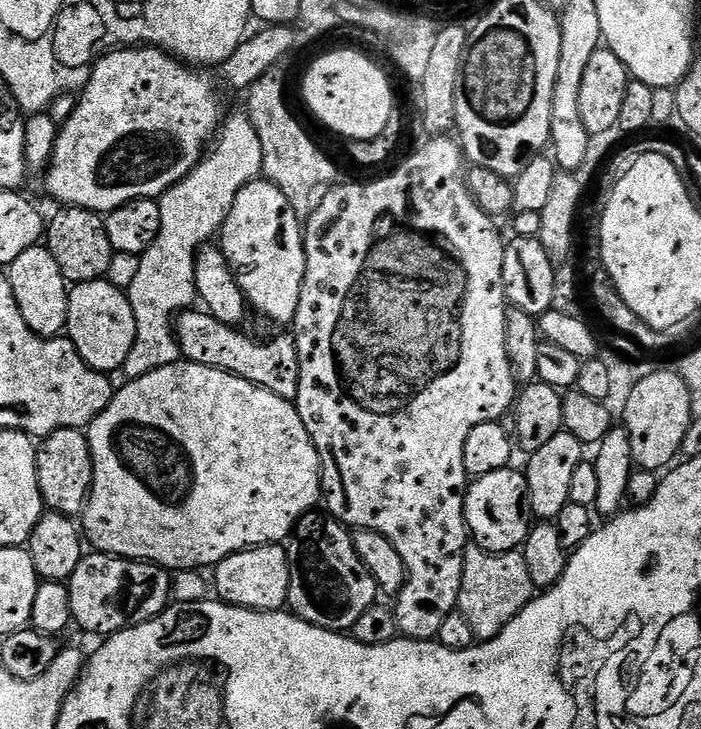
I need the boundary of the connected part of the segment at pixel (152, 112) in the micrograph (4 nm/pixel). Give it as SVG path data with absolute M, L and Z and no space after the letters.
M124 46L119 50L109 51L100 57L95 64L92 65L88 82L84 85L79 93L80 101L76 104L76 109L67 113L66 119L63 121L62 127L58 132L58 139L54 150L52 151L52 161L46 169L48 175L48 192L56 200L61 200L61 205L70 208L85 208L91 212L96 212L98 206L94 201L88 200L87 184L91 182L92 176L97 176L96 184L100 188L104 188L104 209L105 213L114 211L115 208L121 208L124 204L129 204L135 200L151 200L159 198L164 193L169 192L172 187L182 178L186 178L186 174L190 174L190 170L196 164L199 164L205 155L206 149L209 147L208 139L216 132L216 127L220 124L220 100L216 97L216 92L212 89L212 80L208 76L199 76L199 71L193 70L191 67L183 66L175 59L161 52L159 49L151 46Z

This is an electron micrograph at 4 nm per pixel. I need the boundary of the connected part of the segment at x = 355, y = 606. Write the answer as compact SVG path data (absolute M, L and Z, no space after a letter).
M313 510L307 512L305 516L301 516L295 528L292 530L292 535L288 537L286 543L283 545L284 553L288 559L288 603L287 607L290 609L293 616L297 616L300 620L306 621L308 624L313 624L315 628L324 628L328 632L339 632L341 634L347 633L354 626L354 622L358 622L358 618L362 618L362 614L366 614L368 608L373 607L377 603L378 585L373 580L367 570L362 570L361 565L354 559L354 540L353 537L346 531L345 525L338 520L333 520L331 515L323 514L319 516L319 511Z

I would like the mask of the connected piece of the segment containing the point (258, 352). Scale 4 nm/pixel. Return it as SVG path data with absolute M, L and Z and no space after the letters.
M184 310L175 317L174 335L178 352L187 363L201 364L229 372L231 376L242 378L258 388L264 388L283 400L295 401L298 390L298 354L296 343L291 335L284 334L269 344L259 344L248 336L243 336L240 330L228 327L205 311L188 312Z

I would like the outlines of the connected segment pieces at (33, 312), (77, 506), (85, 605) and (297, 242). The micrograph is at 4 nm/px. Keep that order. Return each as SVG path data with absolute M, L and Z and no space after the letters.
M37 246L18 254L12 264L7 265L7 287L12 293L13 302L29 330L35 336L56 338L65 331L68 323L68 293L66 281L47 247Z
M63 428L52 433L51 436L43 437L36 448L36 477L40 487L40 497L51 511L69 518L79 517L88 499L88 489L92 487L92 459L88 453L87 435L78 428Z
M93 551L92 556L88 554L81 555L78 566L74 570L74 574L66 582L68 586L68 615L73 625L77 624L84 632L97 632L100 638L107 638L120 632L124 628L134 628L137 624L145 624L148 620L153 620L155 616L169 607L170 591L173 577L169 575L163 568L157 568L154 564L149 564L143 560L125 560L123 556L105 556L102 552Z
M264 178L253 179L234 198L230 206L230 214L224 219L224 226L218 233L218 247L223 252L229 268L235 276L247 307L252 308L260 316L273 320L276 324L291 325L294 314L298 310L298 298L302 290L304 277L304 241L302 228L298 223L288 220L287 212L290 201L283 196L274 184Z

